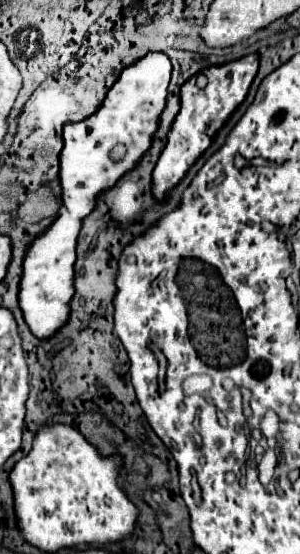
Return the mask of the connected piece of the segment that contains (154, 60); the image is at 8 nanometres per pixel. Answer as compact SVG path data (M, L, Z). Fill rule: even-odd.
M154 51L140 57L134 65L122 69L118 81L110 87L106 99L92 117L64 127L64 147L60 153L60 211L52 225L36 235L22 261L22 279L18 303L24 313L24 321L38 339L48 339L68 319L68 303L74 295L74 261L76 239L86 213L94 209L96 195L112 187L150 147L152 135L158 127L158 117L166 105L168 83L172 75L172 63L166 53ZM116 145L124 145L126 153L120 161L112 161L110 153Z

